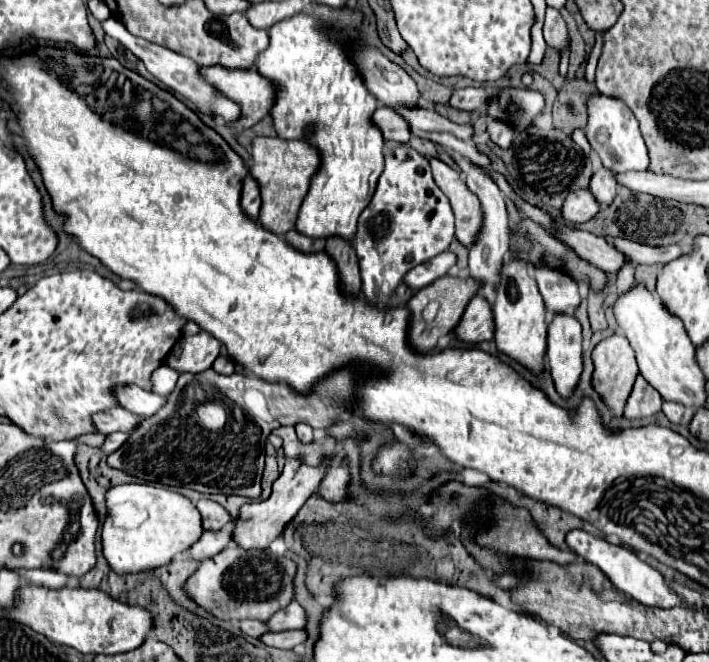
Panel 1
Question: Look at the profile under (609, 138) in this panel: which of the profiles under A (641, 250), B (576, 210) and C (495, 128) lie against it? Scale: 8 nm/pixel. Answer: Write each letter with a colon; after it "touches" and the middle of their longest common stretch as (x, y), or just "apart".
A: apart
B: apart
C: apart

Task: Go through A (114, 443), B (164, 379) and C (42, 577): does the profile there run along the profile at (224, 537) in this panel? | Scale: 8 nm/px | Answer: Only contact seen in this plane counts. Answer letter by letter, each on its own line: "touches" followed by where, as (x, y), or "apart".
A: apart
B: apart
C: apart

